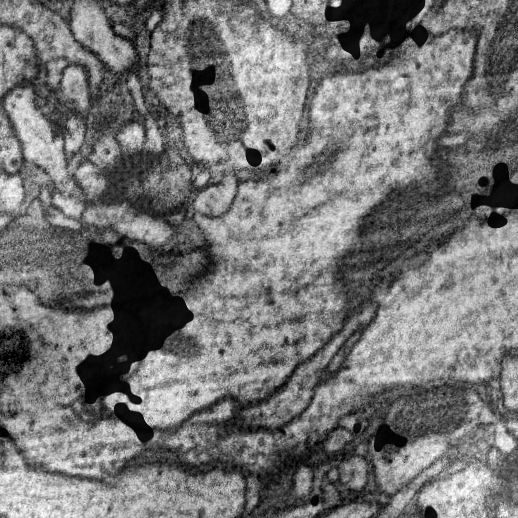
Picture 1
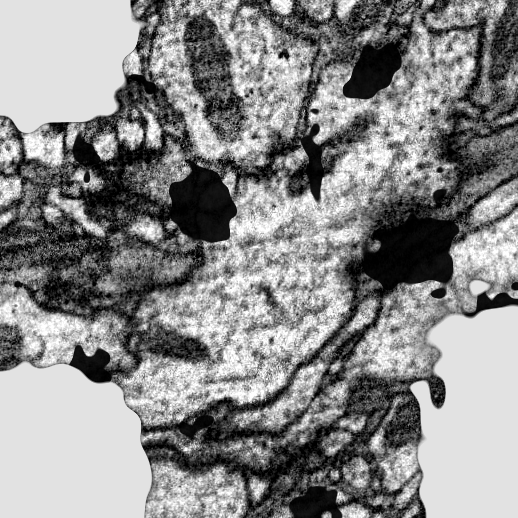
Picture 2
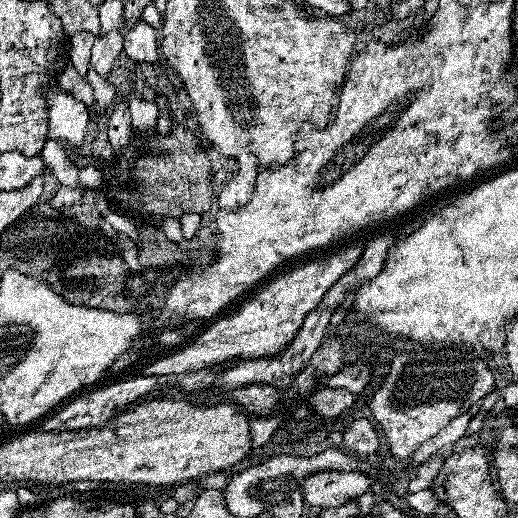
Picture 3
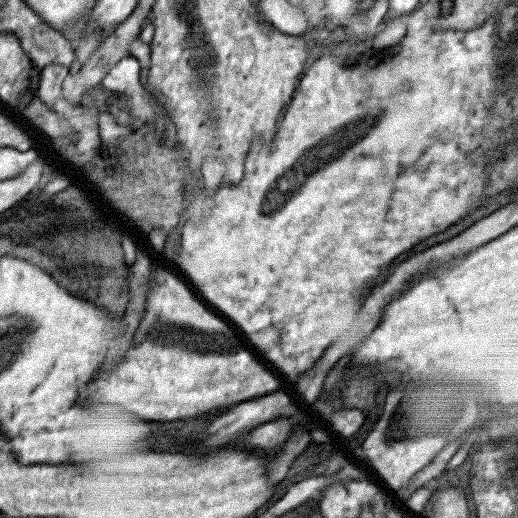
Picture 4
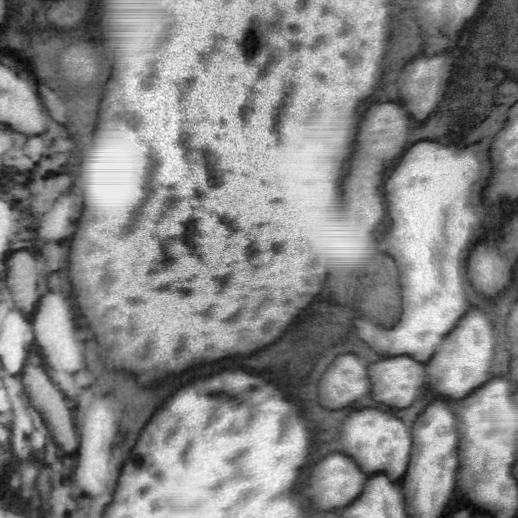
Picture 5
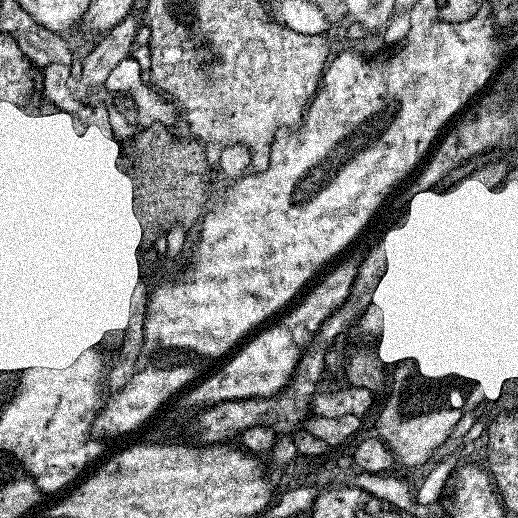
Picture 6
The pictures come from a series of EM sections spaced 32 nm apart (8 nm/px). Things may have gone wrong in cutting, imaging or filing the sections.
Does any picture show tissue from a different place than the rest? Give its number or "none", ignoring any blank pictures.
5

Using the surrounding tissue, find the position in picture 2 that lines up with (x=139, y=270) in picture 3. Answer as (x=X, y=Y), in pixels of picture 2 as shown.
(x=112, y=276)

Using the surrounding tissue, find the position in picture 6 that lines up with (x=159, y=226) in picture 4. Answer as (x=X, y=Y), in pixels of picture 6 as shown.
(x=181, y=218)

